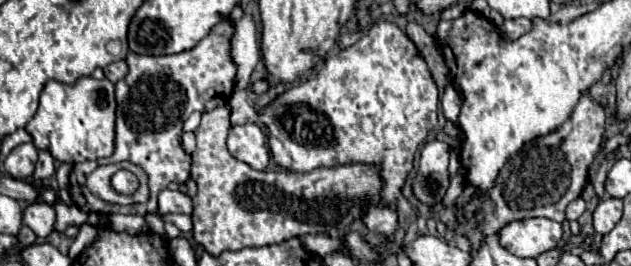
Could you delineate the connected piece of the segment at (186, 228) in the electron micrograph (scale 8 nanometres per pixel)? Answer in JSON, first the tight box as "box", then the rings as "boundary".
{"box":[162,214,193,232],"boundary":[[[166,214],[162,216],[164,222],[171,222],[182,232],[189,232],[193,229],[191,216],[184,214]]]}

